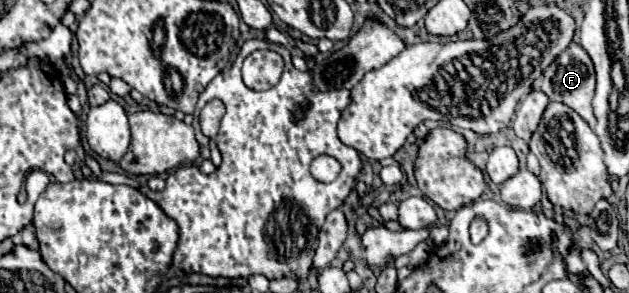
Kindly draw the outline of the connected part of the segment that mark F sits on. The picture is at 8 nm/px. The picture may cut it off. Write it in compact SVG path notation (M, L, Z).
M570 45L562 55L558 55L552 65L542 75L542 87L546 95L550 95L552 101L560 101L568 107L572 107L590 127L594 127L594 113L592 113L592 97L594 97L594 67L590 63L590 57L580 45Z

